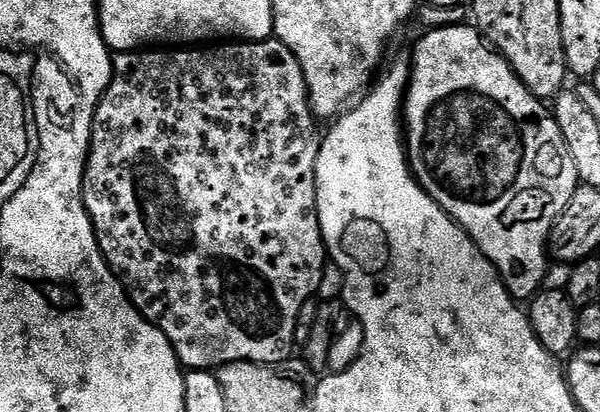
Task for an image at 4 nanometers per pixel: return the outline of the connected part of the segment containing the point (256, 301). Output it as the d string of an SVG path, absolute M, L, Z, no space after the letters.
M274 37L258 41L219 41L214 45L199 45L194 49L136 49L121 51L114 56L111 64L111 83L107 91L95 107L95 116L91 126L91 149L87 152L87 167L83 170L83 204L91 218L95 236L103 259L115 274L119 284L127 292L133 306L146 317L173 345L175 355L180 364L187 369L218 369L226 363L282 363L292 354L291 346L295 343L295 330L299 327L299 314L303 306L318 292L321 285L321 273L329 261L327 246L323 243L323 234L317 213L317 189L315 188L315 166L319 156L321 131L318 131L317 120L311 113L311 104L307 102L307 86L305 73L301 73L301 65L297 57L285 44Z

